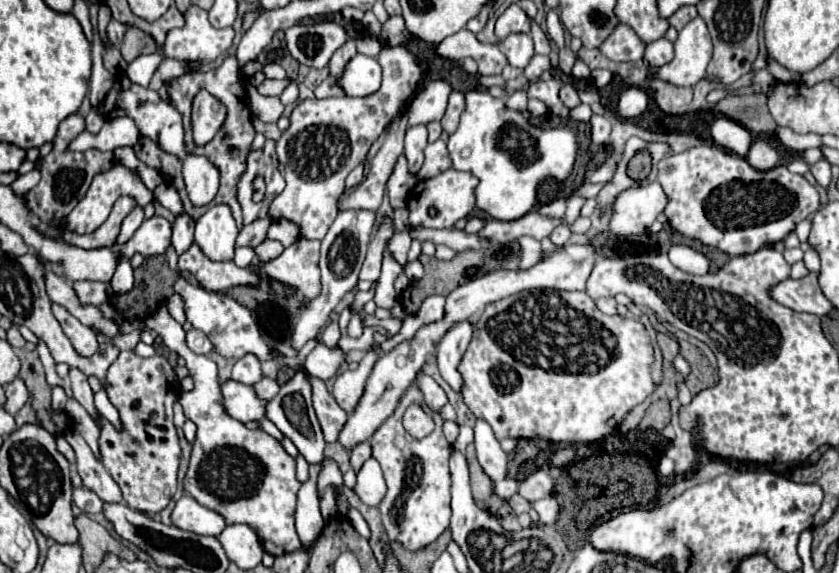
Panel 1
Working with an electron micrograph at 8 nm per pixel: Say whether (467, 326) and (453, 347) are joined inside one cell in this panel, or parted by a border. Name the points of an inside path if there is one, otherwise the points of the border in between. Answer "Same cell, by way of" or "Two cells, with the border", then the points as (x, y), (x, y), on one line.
Same cell, by way of (452, 345)

